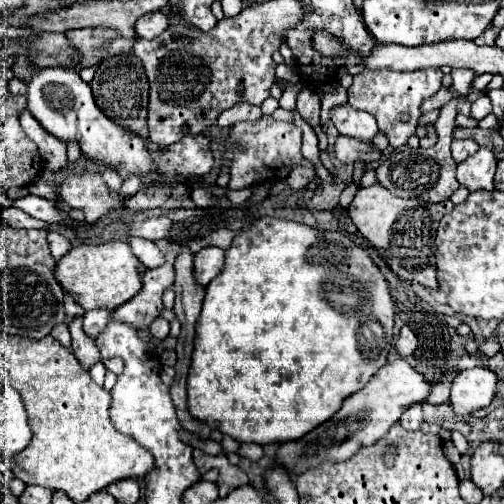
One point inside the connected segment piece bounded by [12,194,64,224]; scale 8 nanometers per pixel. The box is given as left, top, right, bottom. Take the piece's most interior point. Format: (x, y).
(38, 207)

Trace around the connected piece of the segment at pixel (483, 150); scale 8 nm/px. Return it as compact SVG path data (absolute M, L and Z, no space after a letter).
M480 146L480 150L458 164L456 178L462 186L466 186L470 192L484 188L494 190L494 172L496 172L496 154L492 146Z

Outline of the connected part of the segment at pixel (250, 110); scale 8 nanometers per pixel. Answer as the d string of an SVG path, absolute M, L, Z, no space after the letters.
M238 102L238 104L234 104L232 108L224 110L224 112L218 116L216 122L218 122L218 126L232 126L232 124L242 122L242 120L254 122L254 120L258 120L260 116L262 116L260 106L252 106L252 104L248 104L248 102Z

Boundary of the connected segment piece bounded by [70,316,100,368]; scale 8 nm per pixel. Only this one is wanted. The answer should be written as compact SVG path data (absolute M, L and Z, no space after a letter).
M82 316L72 318L70 334L72 334L72 352L76 354L76 358L84 368L90 368L100 358L100 352L94 346L94 338L86 336L82 330Z

